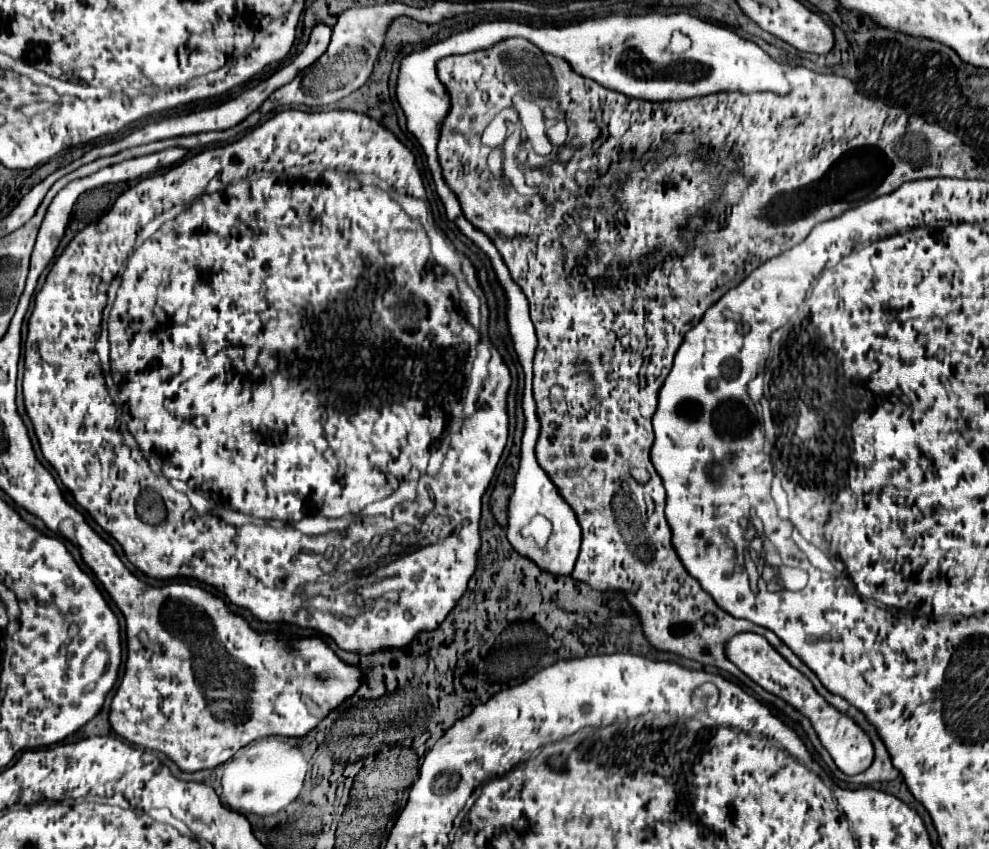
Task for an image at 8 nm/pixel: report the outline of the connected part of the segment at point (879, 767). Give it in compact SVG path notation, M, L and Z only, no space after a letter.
M869 731L869 733L871 733L871 741L875 745L875 761L865 773L851 777L851 781L869 785L869 783L875 783L875 781L891 781L891 779L895 779L899 775L899 771L893 767L891 757L889 757L883 741L879 739L879 735L875 731Z

